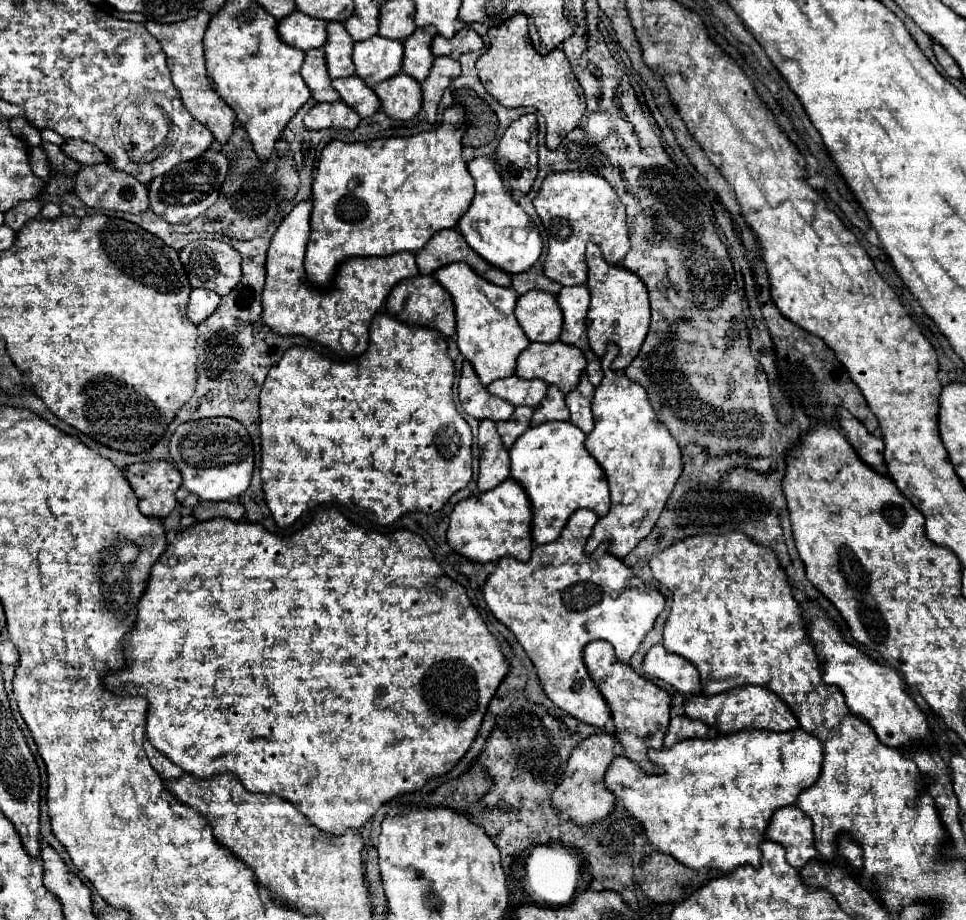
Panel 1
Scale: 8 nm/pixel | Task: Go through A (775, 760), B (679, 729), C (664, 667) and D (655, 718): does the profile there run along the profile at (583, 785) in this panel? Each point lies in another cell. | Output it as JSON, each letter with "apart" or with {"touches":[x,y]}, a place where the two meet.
{"A":{"touches":[604,780]},"B":"apart","C":"apart","D":{"touches":[616,737]}}

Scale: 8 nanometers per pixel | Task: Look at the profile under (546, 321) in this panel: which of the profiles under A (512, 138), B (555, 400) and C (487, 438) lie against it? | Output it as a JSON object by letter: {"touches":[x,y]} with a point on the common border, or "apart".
{"A":"apart","B":"apart","C":"apart"}

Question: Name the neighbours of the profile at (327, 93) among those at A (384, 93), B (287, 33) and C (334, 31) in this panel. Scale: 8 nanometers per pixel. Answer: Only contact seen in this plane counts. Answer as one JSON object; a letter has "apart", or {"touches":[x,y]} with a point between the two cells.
{"A":"apart","B":{"touches":[313,48]},"C":{"touches":[325,63]}}

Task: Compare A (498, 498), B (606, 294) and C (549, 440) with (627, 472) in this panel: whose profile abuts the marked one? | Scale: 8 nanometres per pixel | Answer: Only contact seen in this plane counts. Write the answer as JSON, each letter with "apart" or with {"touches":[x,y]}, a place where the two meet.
{"A":"apart","B":{"touches":[615,357]},"C":{"touches":[604,475]}}

